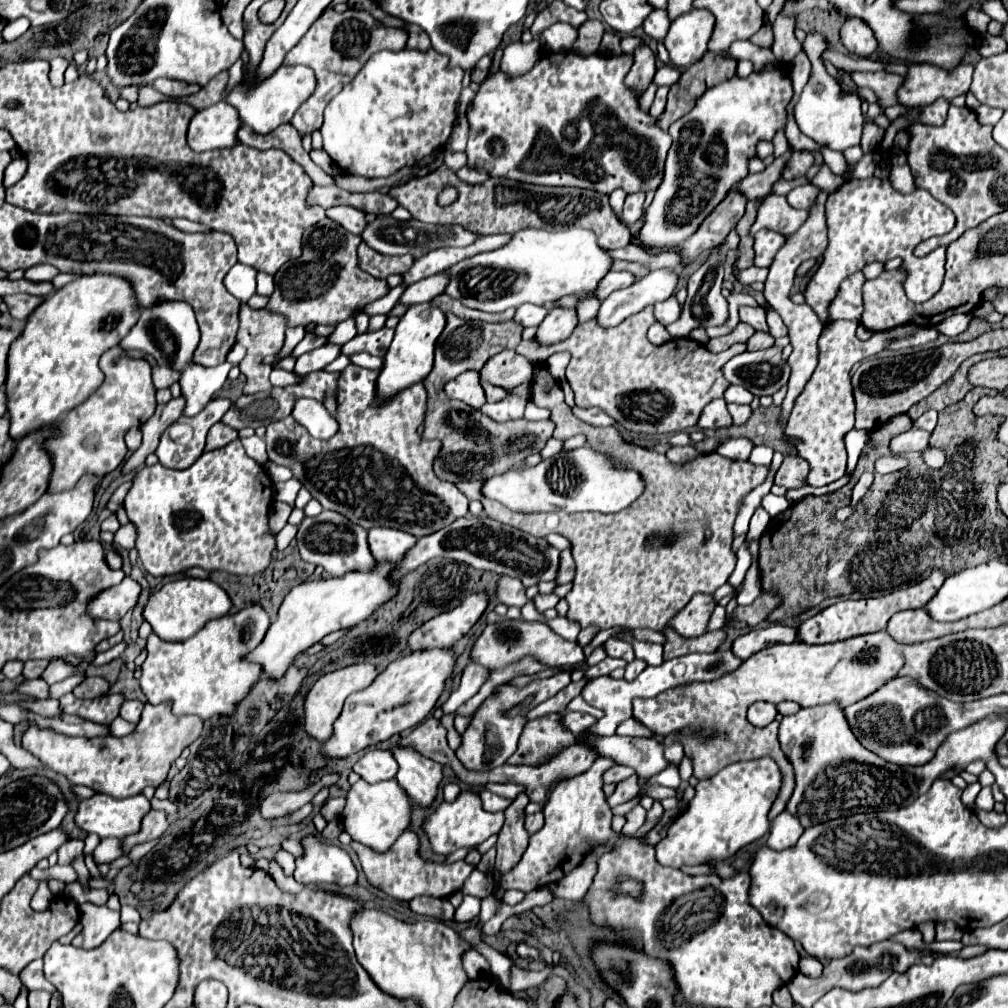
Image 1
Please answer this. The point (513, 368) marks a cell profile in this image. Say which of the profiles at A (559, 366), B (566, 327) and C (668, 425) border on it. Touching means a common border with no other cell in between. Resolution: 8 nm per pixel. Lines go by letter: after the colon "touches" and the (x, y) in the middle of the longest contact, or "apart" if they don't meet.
A: apart
B: apart
C: touches (522, 355)

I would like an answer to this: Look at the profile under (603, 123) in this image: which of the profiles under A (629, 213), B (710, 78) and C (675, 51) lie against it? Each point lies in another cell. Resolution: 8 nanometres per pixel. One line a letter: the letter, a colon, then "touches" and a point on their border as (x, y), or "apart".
A: touches (636, 192)
B: touches (660, 127)
C: apart

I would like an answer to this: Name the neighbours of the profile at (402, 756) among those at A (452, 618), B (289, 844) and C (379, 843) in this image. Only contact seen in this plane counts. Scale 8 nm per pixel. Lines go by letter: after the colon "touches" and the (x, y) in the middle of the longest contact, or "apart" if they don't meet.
A: apart
B: apart
C: touches (402, 788)

